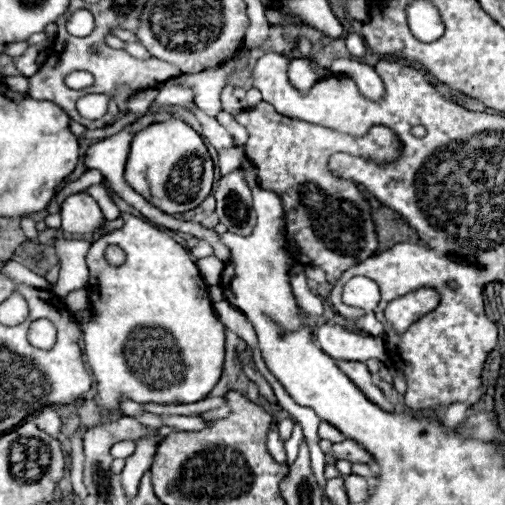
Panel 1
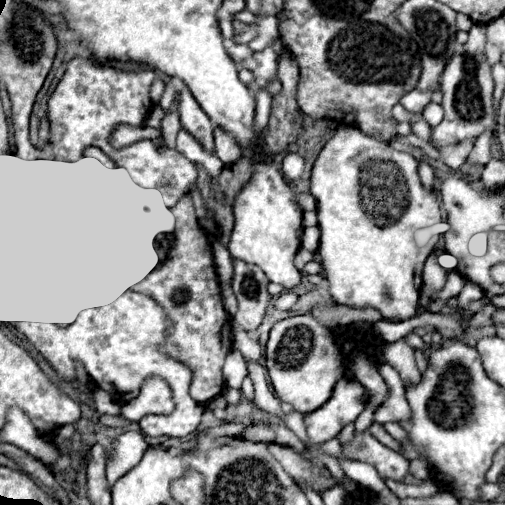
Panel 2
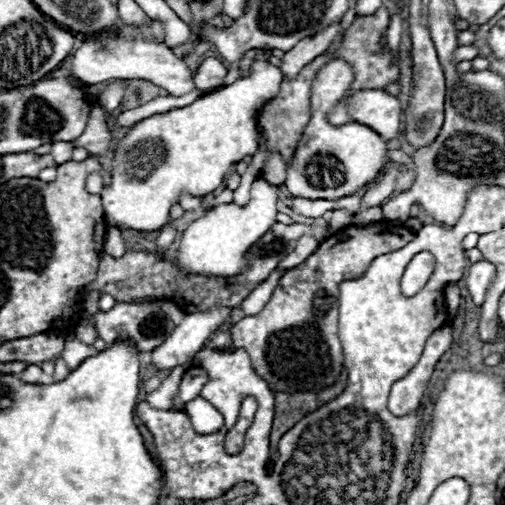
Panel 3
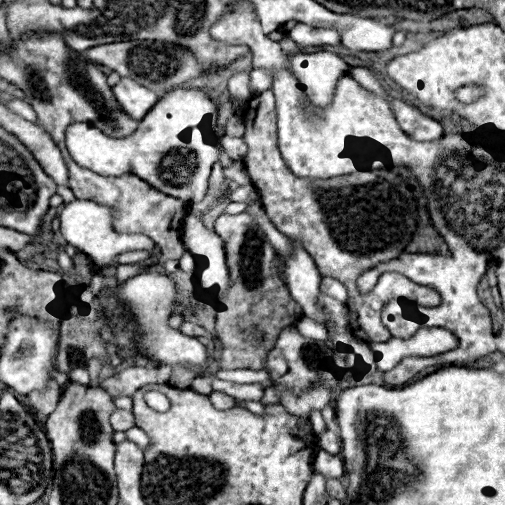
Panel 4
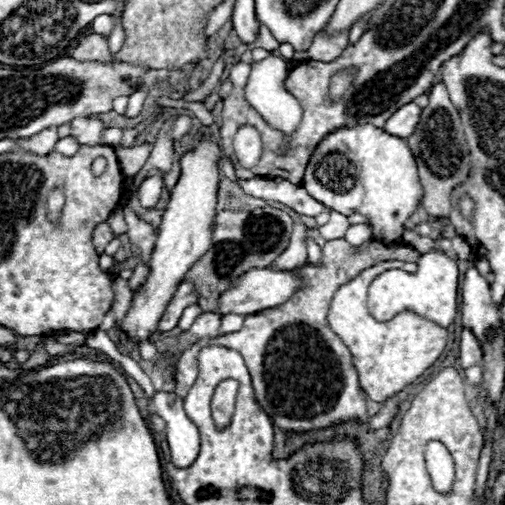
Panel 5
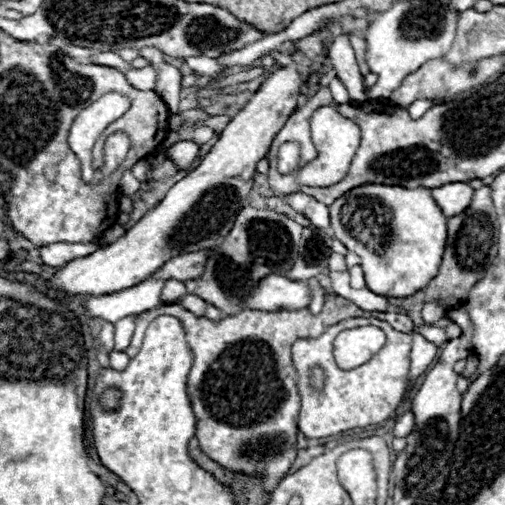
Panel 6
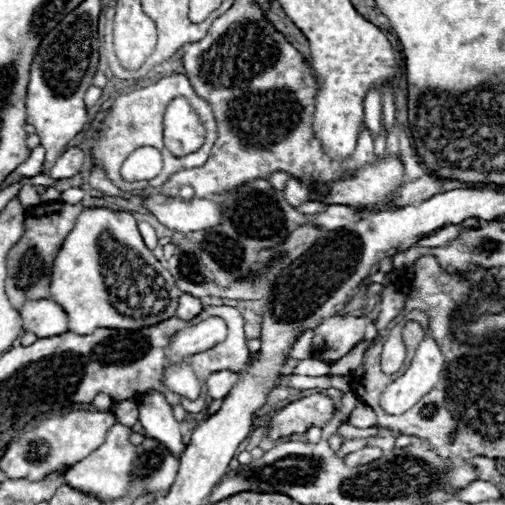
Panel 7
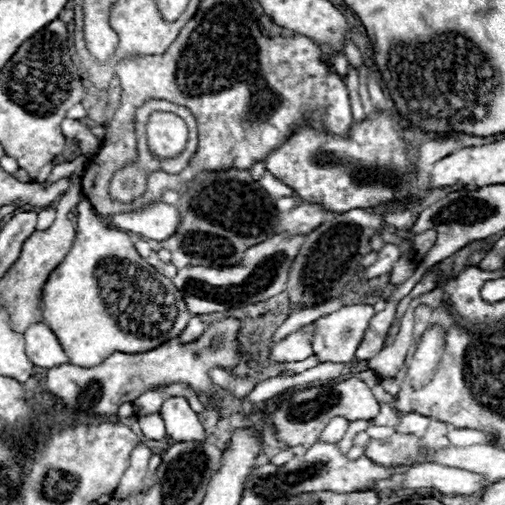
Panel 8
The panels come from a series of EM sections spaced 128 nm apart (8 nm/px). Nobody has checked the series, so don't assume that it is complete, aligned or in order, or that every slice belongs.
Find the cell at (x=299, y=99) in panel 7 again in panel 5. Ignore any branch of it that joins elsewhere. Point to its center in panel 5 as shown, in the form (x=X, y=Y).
(x=301, y=374)

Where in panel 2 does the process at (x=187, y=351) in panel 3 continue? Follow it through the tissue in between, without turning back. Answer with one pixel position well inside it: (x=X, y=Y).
(x=193, y=119)

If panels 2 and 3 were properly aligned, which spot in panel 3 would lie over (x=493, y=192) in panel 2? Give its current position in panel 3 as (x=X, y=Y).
(x=93, y=63)

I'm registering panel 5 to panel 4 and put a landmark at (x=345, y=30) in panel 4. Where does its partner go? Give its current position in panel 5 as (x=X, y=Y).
(x=483, y=323)

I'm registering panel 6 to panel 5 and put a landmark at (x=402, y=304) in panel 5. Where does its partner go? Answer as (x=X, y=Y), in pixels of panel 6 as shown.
(x=367, y=361)

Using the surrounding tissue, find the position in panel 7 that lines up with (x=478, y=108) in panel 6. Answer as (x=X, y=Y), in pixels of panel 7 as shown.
(x=37, y=411)

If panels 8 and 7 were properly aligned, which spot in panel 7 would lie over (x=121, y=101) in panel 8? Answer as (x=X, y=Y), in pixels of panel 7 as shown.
(x=146, y=82)

